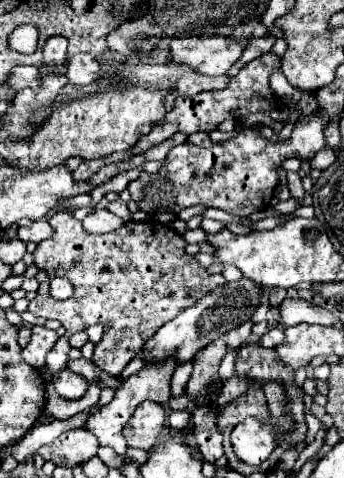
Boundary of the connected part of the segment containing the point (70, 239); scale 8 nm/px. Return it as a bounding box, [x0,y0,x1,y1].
[28,210,226,376]

